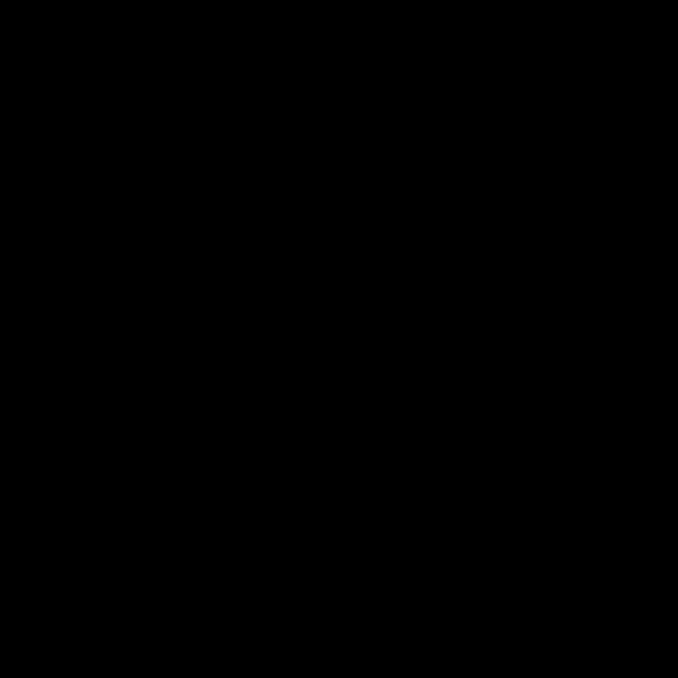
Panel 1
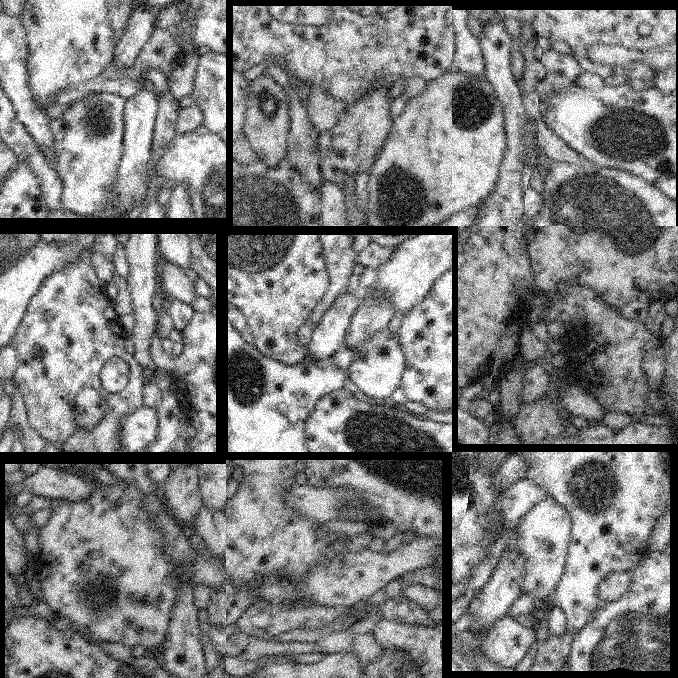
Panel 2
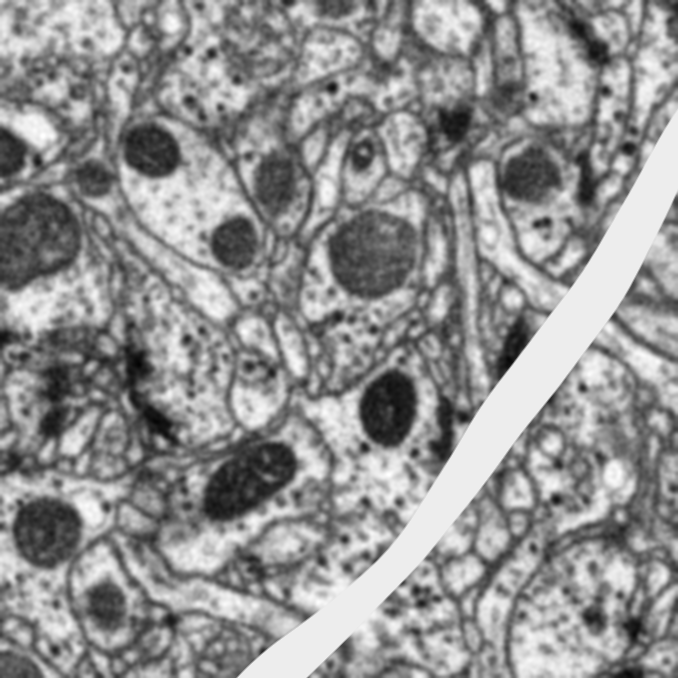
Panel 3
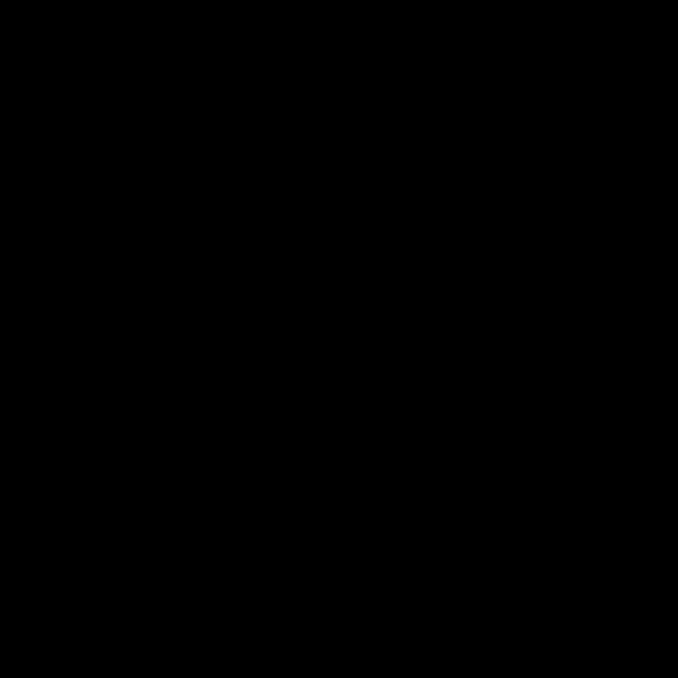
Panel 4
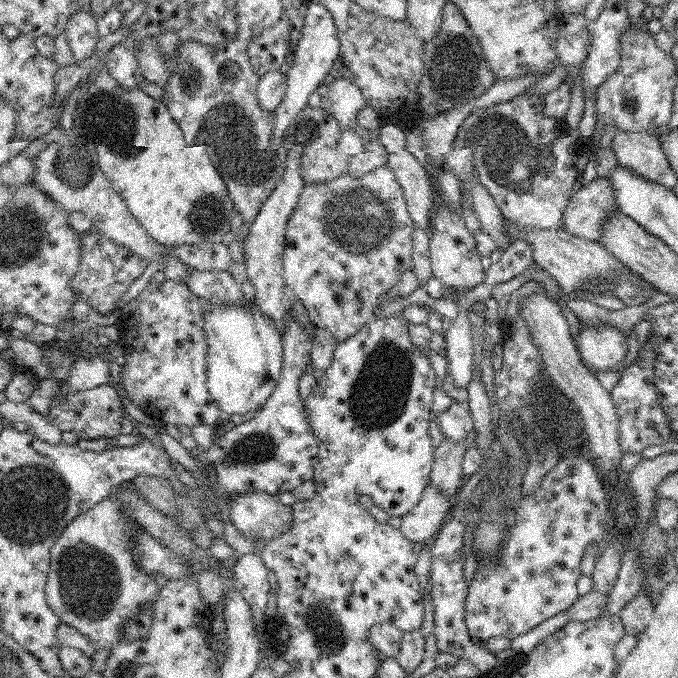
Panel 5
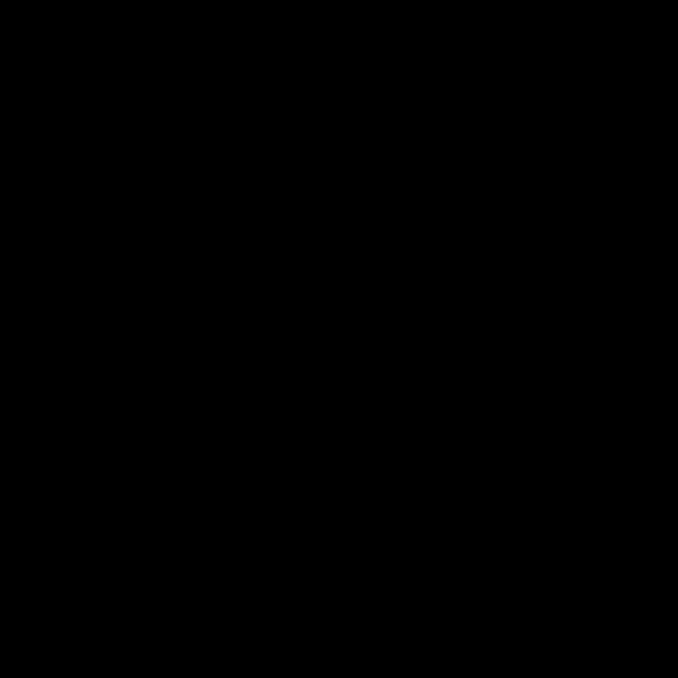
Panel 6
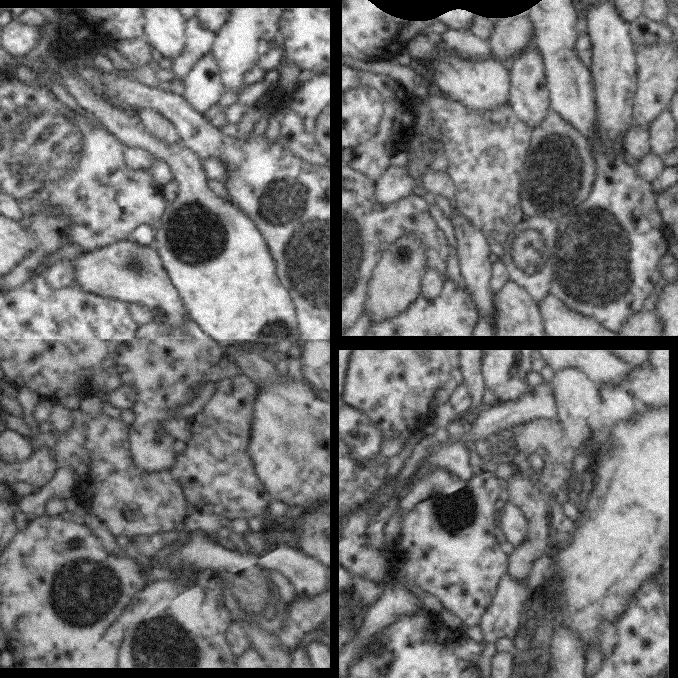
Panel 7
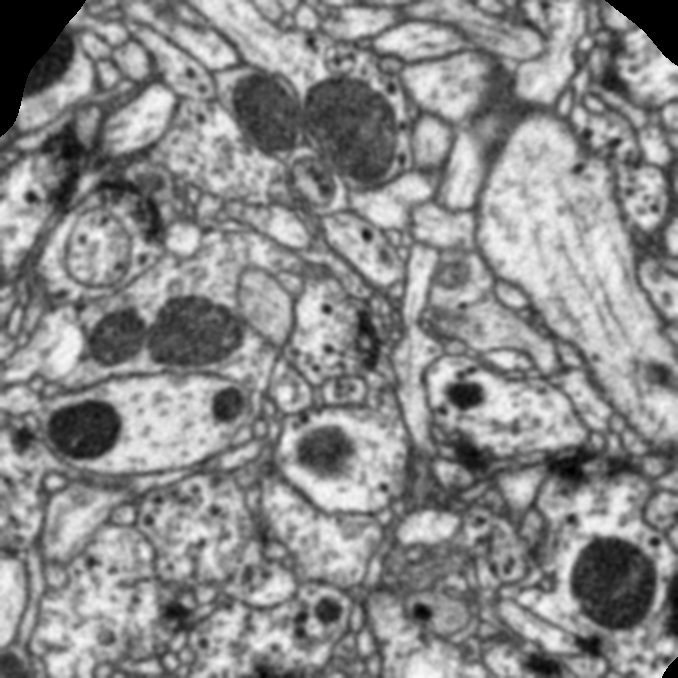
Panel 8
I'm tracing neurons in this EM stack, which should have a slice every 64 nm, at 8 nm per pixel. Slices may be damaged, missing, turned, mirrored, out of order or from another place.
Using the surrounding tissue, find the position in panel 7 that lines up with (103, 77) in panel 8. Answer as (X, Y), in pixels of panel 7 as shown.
(470, 25)

